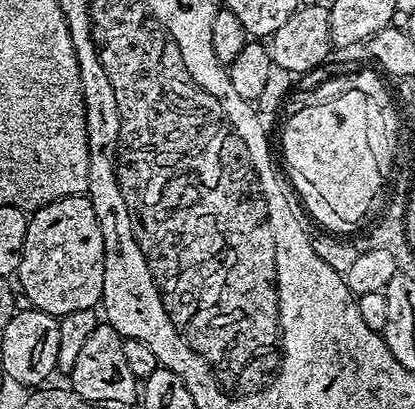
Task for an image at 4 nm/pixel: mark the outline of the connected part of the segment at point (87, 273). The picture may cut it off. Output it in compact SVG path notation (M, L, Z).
M89 196L61 197L58 201L42 205L29 214L26 223L22 258L16 274L21 296L23 293L33 308L47 312L57 319L70 312L94 309L101 302L104 291L105 258L104 235L100 231L100 223L96 219L96 211Z

